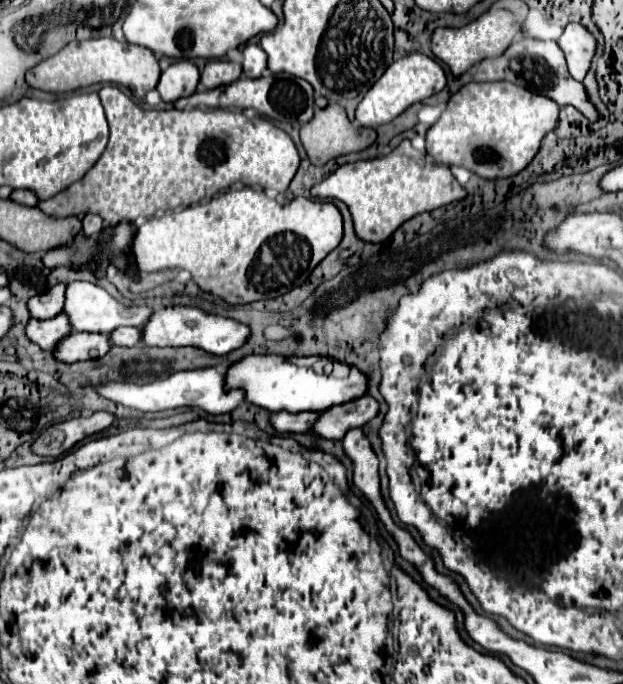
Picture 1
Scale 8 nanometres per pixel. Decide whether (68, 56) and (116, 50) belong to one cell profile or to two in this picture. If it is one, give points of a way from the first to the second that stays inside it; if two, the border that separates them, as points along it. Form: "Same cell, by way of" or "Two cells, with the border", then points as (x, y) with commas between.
Same cell, by way of (92, 56)

